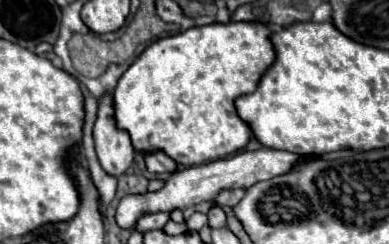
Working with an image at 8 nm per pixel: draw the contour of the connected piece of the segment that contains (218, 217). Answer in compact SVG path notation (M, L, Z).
M217 206L217 208L213 208L209 214L209 228L223 228L225 226L225 212Z

